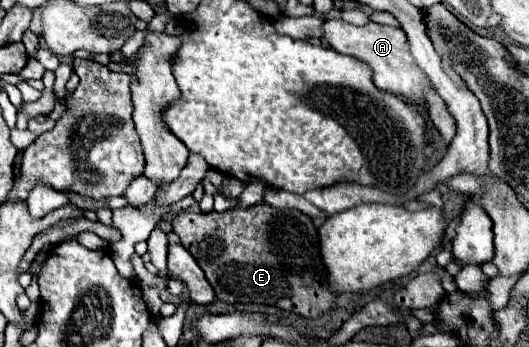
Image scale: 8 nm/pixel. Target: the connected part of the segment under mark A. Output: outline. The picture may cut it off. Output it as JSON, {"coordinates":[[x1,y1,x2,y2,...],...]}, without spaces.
{"coordinates":[[324,20,322,42,326,42,332,50,336,50,340,54,348,54,348,56,354,56,354,58,366,62,374,70,374,84,378,88,394,92,400,98,404,98,406,102,426,106,424,86,430,84,430,80,426,80,426,74,422,74,422,70,418,70,418,66,414,66,414,58,410,58,410,52,406,46,406,36,402,34,400,28,382,26,382,24,374,24,374,22,368,22,364,26,354,26,354,24,342,22,342,20]]}

